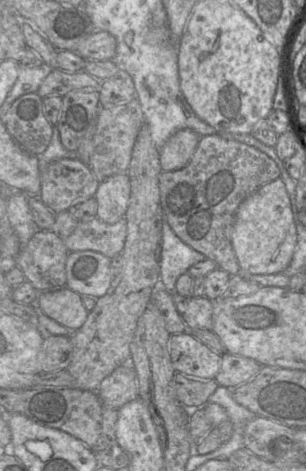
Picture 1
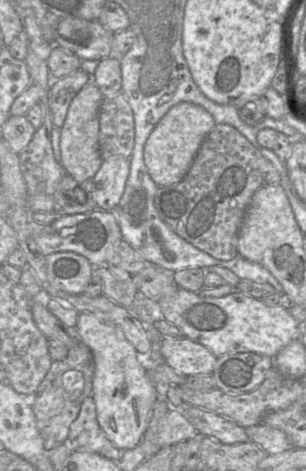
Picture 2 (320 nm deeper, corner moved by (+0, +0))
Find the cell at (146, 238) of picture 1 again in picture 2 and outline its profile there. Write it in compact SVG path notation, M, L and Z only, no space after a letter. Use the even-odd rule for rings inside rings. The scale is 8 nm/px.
M79 341L70 348L65 359L53 361L37 391L30 398L37 427L44 441L44 448L50 450L67 443L70 425L77 418L83 400L92 396L94 357L90 348Z

